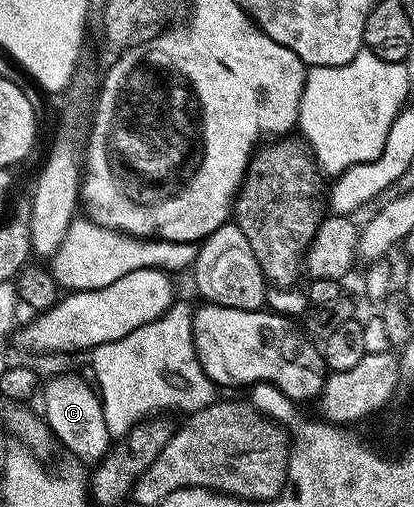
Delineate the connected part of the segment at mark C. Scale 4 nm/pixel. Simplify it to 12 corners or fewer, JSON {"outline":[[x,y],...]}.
{"outline":[[79,377],[46,378],[41,417],[79,461],[113,444],[98,392]]}

